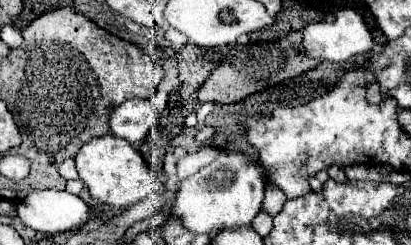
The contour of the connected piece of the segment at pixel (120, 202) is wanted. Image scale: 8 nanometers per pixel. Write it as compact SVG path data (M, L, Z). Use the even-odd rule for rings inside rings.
M112 134L94 138L84 144L76 156L76 170L80 174L80 180L88 186L90 196L100 204L108 204L112 208L130 208L152 194L166 192L164 184L152 174L150 166L144 162L138 150L134 150L126 140L114 138Z

